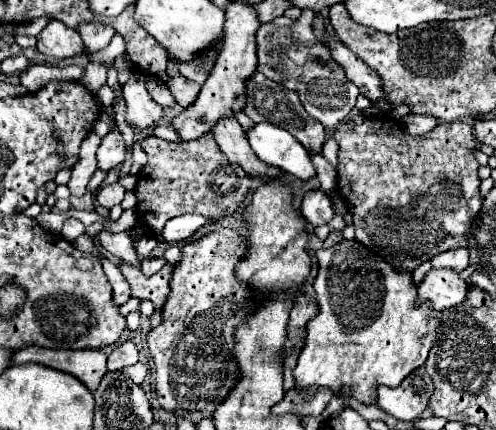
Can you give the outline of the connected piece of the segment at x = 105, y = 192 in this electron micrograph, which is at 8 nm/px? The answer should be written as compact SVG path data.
M120 182L108 184L108 186L104 186L104 188L98 192L98 204L110 210L112 206L116 206L116 204L122 202L124 194L126 194L126 190L120 186Z

